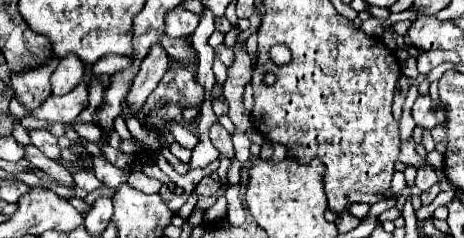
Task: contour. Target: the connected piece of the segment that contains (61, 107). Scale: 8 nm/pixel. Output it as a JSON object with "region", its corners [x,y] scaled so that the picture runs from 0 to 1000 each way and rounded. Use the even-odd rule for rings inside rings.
{"region":[[[172,345],[155,387],[138,403],[116,403],[116,395],[103,403],[103,420],[95,420],[86,454],[69,462],[65,487],[73,487],[78,504],[147,521],[172,479],[172,462],[185,437],[190,437],[190,361],[185,345]]]}

